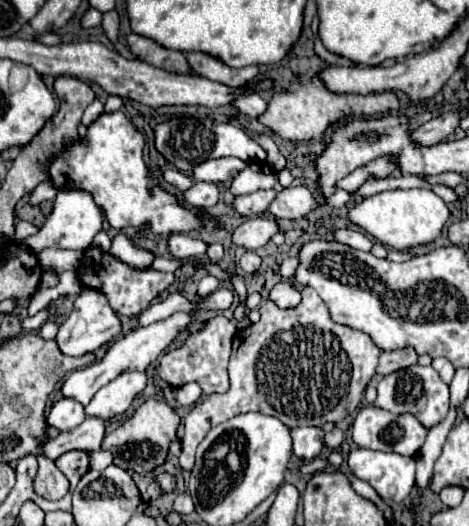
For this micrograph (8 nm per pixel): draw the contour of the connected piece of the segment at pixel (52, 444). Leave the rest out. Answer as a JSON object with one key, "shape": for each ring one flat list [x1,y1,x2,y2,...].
{"shape":[[86,418,80,426,76,426,72,432,62,432,54,440,48,440,44,444,44,454,52,460,60,458,62,454,70,450,100,450,102,438,106,434,106,418]]}

